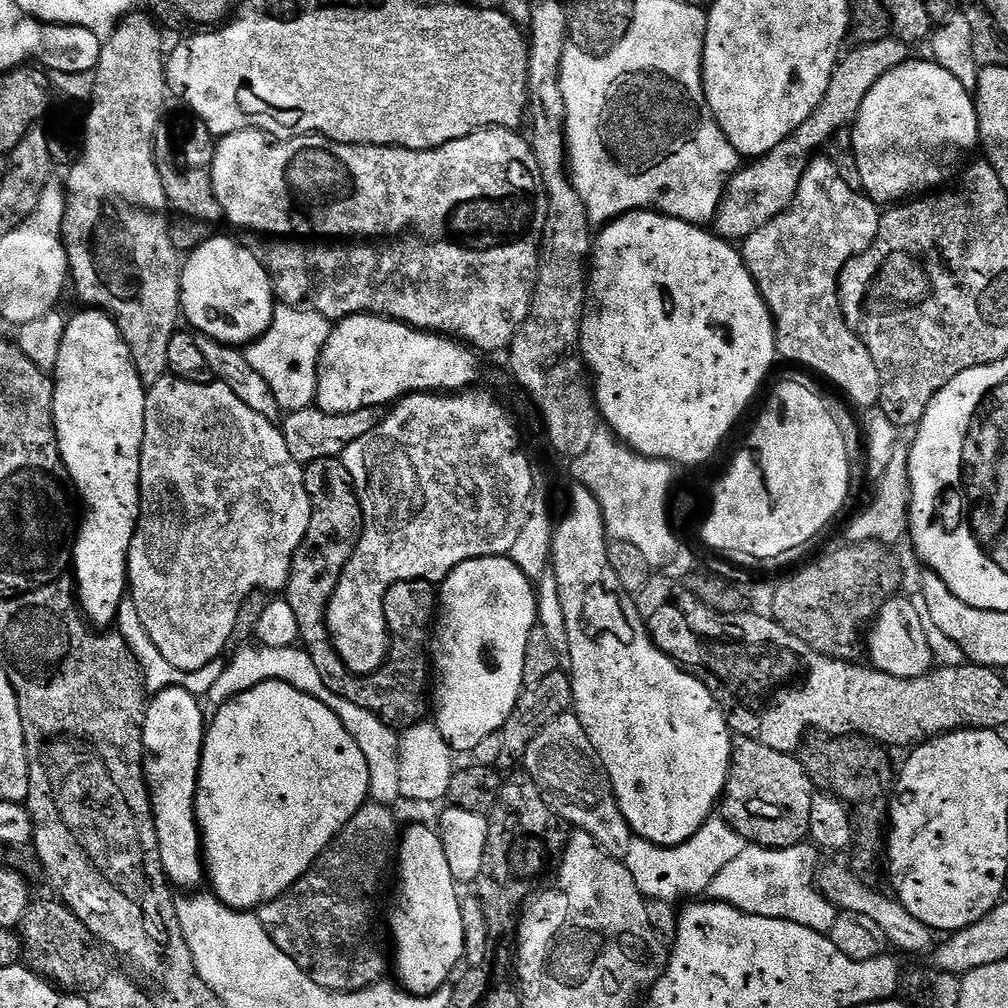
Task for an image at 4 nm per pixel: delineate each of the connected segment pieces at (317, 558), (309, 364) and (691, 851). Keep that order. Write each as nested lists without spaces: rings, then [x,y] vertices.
[[[335,457],[316,460],[314,463],[307,465],[304,485],[312,497],[312,514],[310,526],[304,530],[301,542],[308,546],[306,552],[310,552],[310,554],[300,554],[298,562],[290,562],[290,566],[295,568],[298,574],[288,574],[289,577],[294,579],[294,584],[286,584],[286,599],[291,609],[294,610],[294,618],[298,618],[298,630],[300,631],[300,640],[303,647],[312,655],[312,661],[314,666],[318,666],[318,674],[322,681],[325,682],[328,688],[335,689],[336,693],[342,698],[349,699],[354,684],[354,676],[348,671],[347,666],[342,663],[332,646],[331,635],[328,633],[327,628],[327,608],[336,589],[336,583],[354,549],[356,549],[357,538],[361,533],[362,512],[360,500],[356,496],[352,479],[343,461]]]
[[[287,306],[273,311],[271,327],[257,341],[256,346],[259,348],[254,367],[269,384],[283,411],[297,412],[315,403],[319,359],[331,329],[331,321],[320,312]]]
[[[720,822],[717,828],[711,828],[697,832],[696,835],[689,838],[688,843],[679,844],[676,848],[659,848],[657,844],[651,844],[648,840],[633,839],[628,851],[623,853],[622,863],[634,878],[641,894],[652,902],[655,902],[655,900],[680,899],[680,901],[683,901],[685,898],[703,897],[711,889],[712,880],[720,872],[720,869],[746,844],[744,837],[734,831],[727,823]]]

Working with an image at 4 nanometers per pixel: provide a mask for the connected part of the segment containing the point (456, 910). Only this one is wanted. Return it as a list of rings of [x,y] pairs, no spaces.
[[[412,824],[403,829],[398,840],[398,863],[403,867],[398,876],[404,881],[392,911],[392,928],[400,945],[400,957],[395,971],[400,971],[399,983],[417,996],[437,992],[453,979],[456,966],[464,952],[461,897],[456,894],[457,880],[451,876],[446,850],[435,827]]]

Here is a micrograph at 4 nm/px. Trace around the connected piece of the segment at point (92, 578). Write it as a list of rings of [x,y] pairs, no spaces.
[[[84,310],[76,317],[69,319],[65,326],[65,334],[61,338],[61,349],[58,350],[58,360],[54,369],[54,391],[52,394],[52,423],[56,426],[56,443],[60,446],[60,457],[64,459],[64,466],[68,469],[71,483],[75,491],[84,500],[87,508],[86,514],[81,517],[79,526],[74,538],[74,547],[70,552],[72,571],[76,574],[76,584],[80,587],[78,592],[78,604],[83,615],[87,617],[93,625],[110,625],[117,619],[119,602],[126,596],[128,585],[128,551],[132,535],[136,529],[136,519],[140,517],[140,449],[144,447],[144,411],[146,410],[146,385],[140,379],[140,369],[136,367],[135,359],[131,348],[128,347],[120,327],[116,321],[106,312],[99,310]]]

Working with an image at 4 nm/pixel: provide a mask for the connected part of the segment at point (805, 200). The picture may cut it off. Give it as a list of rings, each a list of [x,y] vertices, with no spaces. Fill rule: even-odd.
[[[813,159],[805,170],[796,201],[781,216],[774,218],[769,224],[762,226],[762,230],[750,234],[747,240],[743,241],[744,264],[749,274],[756,280],[772,312],[779,355],[793,360],[796,364],[805,364],[806,367],[821,372],[826,379],[833,380],[857,409],[874,408],[882,400],[880,371],[870,350],[844,321],[844,313],[840,311],[838,303],[837,277],[854,256],[859,256],[875,242],[876,236],[880,233],[882,212],[877,201],[868,199],[863,191],[855,192],[836,173],[836,168],[830,161],[818,159]]]

